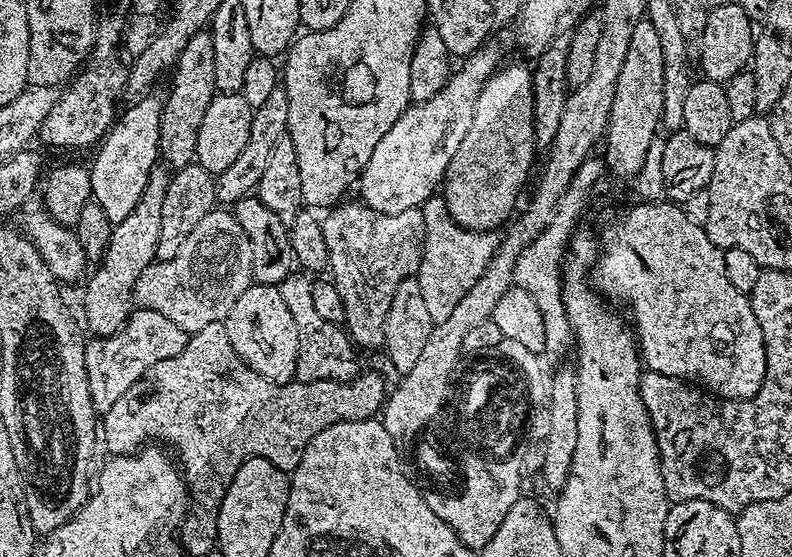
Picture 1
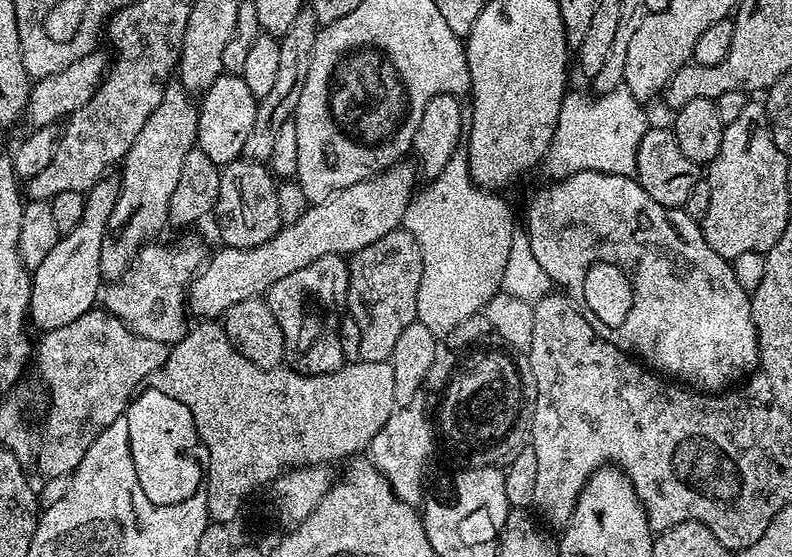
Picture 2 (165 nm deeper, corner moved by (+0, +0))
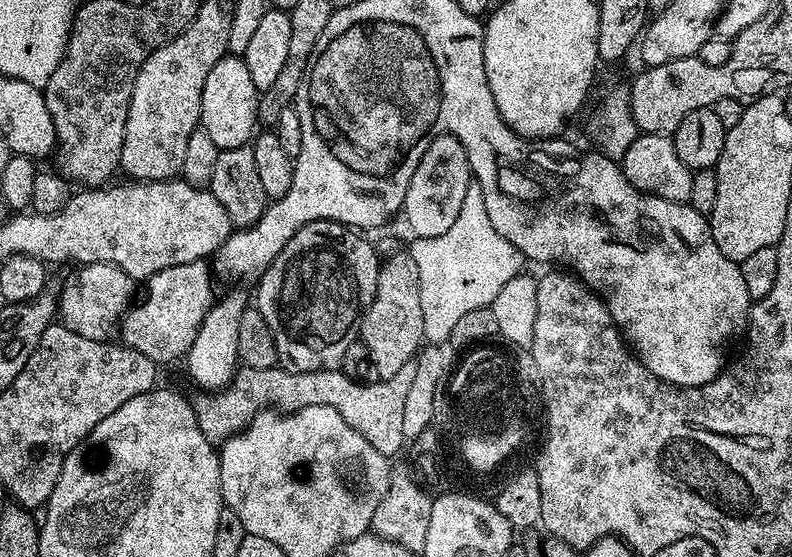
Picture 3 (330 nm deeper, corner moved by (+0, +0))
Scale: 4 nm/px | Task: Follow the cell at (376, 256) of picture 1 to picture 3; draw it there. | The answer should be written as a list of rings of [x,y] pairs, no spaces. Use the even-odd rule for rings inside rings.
[[[393,251],[381,263],[380,273],[374,281],[371,292],[372,301],[369,304],[367,301],[366,307],[363,309],[362,319],[358,325],[358,336],[366,346],[368,359],[374,372],[376,372],[375,375],[380,378],[387,378],[398,374],[398,370],[409,367],[425,343],[424,331],[422,330],[422,294],[418,286],[418,266],[414,266],[412,255],[407,251]]]

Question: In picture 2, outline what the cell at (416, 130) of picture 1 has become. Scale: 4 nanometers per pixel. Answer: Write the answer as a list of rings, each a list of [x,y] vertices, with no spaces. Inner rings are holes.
[[[408,162],[392,164],[384,172],[358,182],[354,186],[346,186],[346,190],[336,192],[328,200],[313,203],[298,218],[298,222],[286,224],[280,231],[274,234],[262,246],[253,248],[229,248],[221,247],[221,252],[216,252],[205,259],[201,269],[192,277],[192,283],[188,286],[186,293],[186,308],[192,312],[196,318],[220,318],[238,302],[246,302],[263,297],[274,286],[274,282],[279,282],[281,278],[286,278],[286,274],[294,274],[294,270],[302,270],[302,266],[310,266],[310,262],[318,262],[326,254],[347,257],[349,254],[362,250],[362,246],[370,246],[370,242],[378,242],[386,234],[390,234],[394,229],[401,227],[404,222],[404,215],[410,206],[412,197],[417,191],[416,176],[418,172],[412,168]]]

